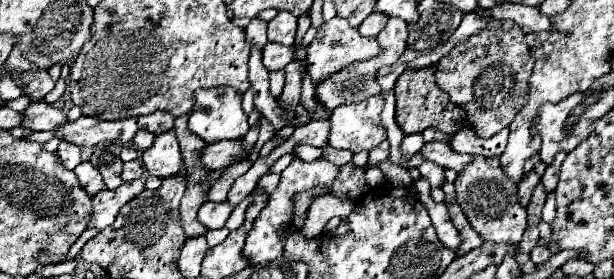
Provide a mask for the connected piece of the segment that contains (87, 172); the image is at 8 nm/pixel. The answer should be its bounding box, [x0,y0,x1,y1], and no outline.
[74,162,104,196]

